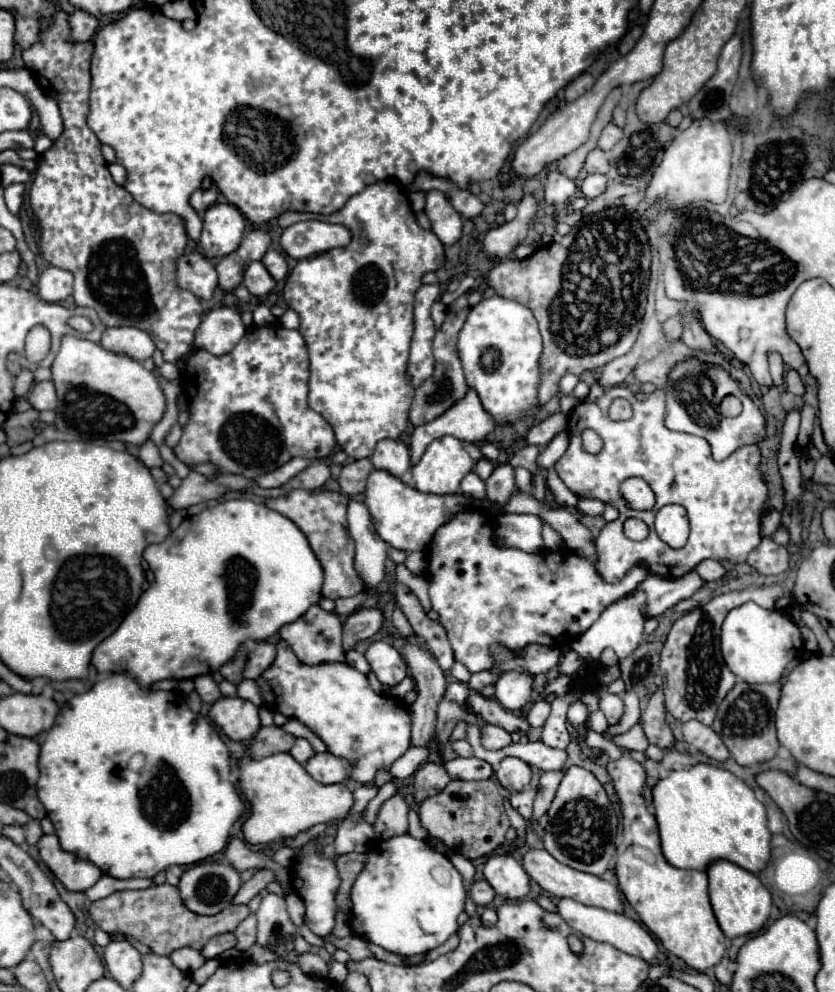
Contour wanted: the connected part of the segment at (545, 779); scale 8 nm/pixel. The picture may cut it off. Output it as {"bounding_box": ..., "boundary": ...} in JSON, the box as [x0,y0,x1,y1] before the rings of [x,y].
{"bounding_box":[531,772,563,820],"boundary":[[[543,772],[539,778],[537,794],[535,794],[535,810],[531,820],[539,820],[551,806],[551,800],[555,798],[555,792],[559,788],[559,782],[563,780],[563,772]]]}

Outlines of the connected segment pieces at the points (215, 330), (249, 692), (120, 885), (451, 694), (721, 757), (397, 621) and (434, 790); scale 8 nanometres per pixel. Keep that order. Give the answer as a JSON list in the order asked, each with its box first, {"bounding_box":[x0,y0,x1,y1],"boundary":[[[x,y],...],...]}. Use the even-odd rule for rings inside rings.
[{"bounding_box":[193,308,245,356],"boundary":[[[215,308],[207,312],[195,330],[193,346],[207,350],[215,356],[223,356],[233,350],[233,346],[243,338],[245,326],[241,316],[233,308]]]},{"bounding_box":[239,680,263,708],"boundary":[[[243,680],[243,682],[239,684],[239,698],[253,702],[257,708],[263,706],[263,694],[261,694],[259,686],[255,686],[253,680]]]},{"bounding_box":[85,874,151,902],"boundary":[[[103,874],[101,880],[85,892],[85,896],[89,898],[89,902],[93,902],[93,900],[101,900],[101,898],[105,898],[105,896],[117,892],[117,890],[133,890],[133,888],[143,890],[143,888],[149,888],[149,886],[151,886],[151,880],[149,880],[149,878],[117,880],[117,878],[111,878],[111,876]]]},{"bounding_box":[445,682,471,712],"boundary":[[[453,682],[453,684],[449,684],[447,690],[445,690],[445,698],[451,700],[451,702],[457,702],[465,712],[469,712],[469,706],[467,706],[469,692],[471,692],[471,690],[469,690],[465,684],[461,684],[461,682]]]},{"bounding_box":[683,720,729,762],"boundary":[[[687,720],[683,726],[683,740],[689,742],[693,748],[703,752],[707,758],[725,762],[729,758],[727,746],[723,746],[721,738],[711,730],[711,726],[701,724],[699,720]]]},{"bounding_box":[393,608,413,636],"boundary":[[[397,608],[395,612],[393,612],[393,626],[403,634],[403,636],[411,636],[413,634],[413,630],[411,630],[411,624],[407,622],[407,618],[405,618],[405,614]]]},{"bounding_box":[415,762,451,802],"boundary":[[[425,762],[415,772],[415,800],[423,802],[425,798],[439,794],[449,782],[451,782],[451,778],[441,764]]]}]

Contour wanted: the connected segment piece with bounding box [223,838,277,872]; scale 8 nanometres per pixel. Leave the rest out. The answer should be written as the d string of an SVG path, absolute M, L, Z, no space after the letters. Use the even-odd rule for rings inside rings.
M231 838L223 850L223 856L237 872L245 872L249 868L269 868L269 870L277 872L275 862L271 862L267 856L263 856L259 852L251 852L247 848L245 840L241 840L241 838Z

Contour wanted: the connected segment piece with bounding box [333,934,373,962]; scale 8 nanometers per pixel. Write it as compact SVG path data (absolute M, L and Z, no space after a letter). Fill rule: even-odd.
M353 934L353 936L347 936L347 938L333 938L333 942L335 942L337 948L345 950L349 954L349 958L355 960L355 962L373 956L373 952L367 946L367 940L361 938L361 936L355 936Z

